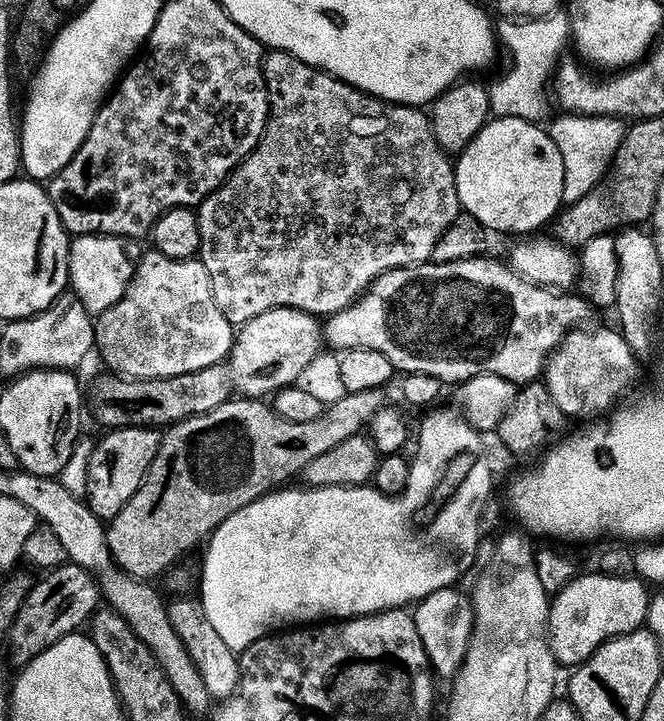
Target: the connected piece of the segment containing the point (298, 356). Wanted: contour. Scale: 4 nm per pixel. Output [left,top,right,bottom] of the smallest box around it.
[226,308,322,398]

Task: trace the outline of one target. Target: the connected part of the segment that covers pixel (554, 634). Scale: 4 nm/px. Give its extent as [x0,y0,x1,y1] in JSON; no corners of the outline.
[548,570,648,666]

